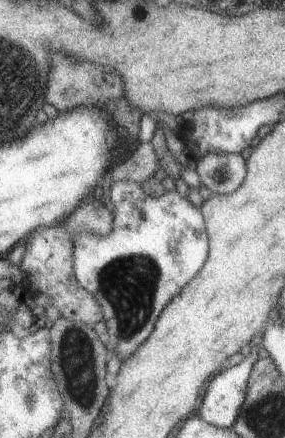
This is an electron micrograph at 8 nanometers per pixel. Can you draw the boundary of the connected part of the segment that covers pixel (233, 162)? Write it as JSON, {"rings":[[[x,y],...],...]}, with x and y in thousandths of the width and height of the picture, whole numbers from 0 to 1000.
{"rings":[[[730,349],[688,368],[688,397],[705,422],[754,445],[800,445],[863,402],[863,377],[842,352]]]}

